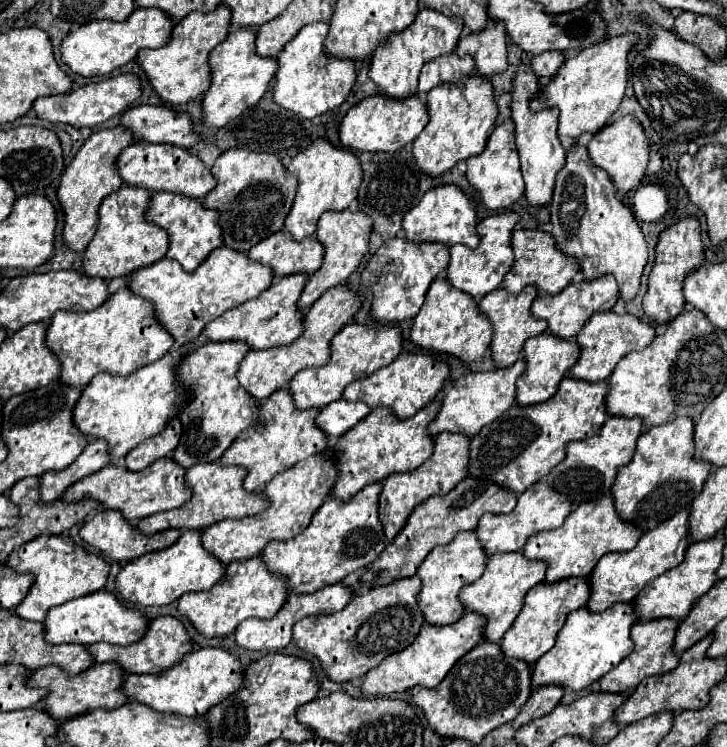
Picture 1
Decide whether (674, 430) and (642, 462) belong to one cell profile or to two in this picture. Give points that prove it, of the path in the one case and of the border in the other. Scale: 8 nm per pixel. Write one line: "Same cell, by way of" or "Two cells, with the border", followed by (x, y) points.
Same cell, by way of (660, 439), (655, 469), (643, 469)

